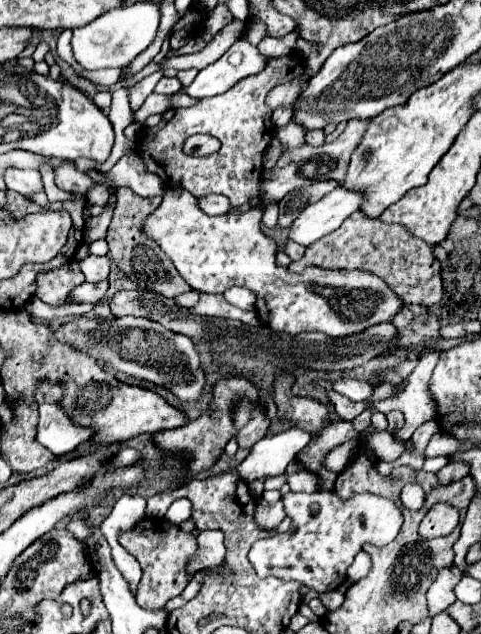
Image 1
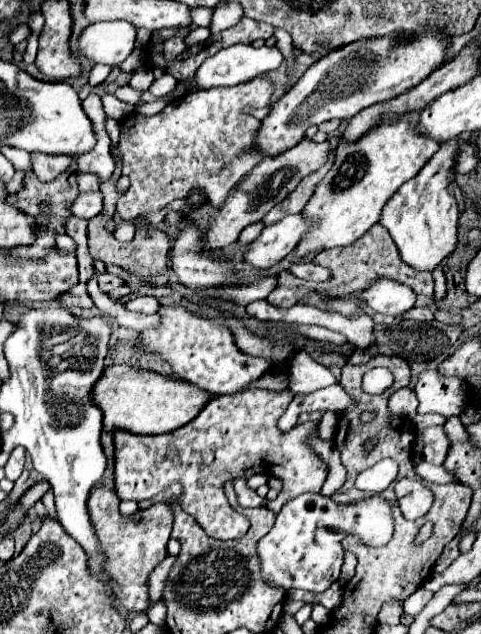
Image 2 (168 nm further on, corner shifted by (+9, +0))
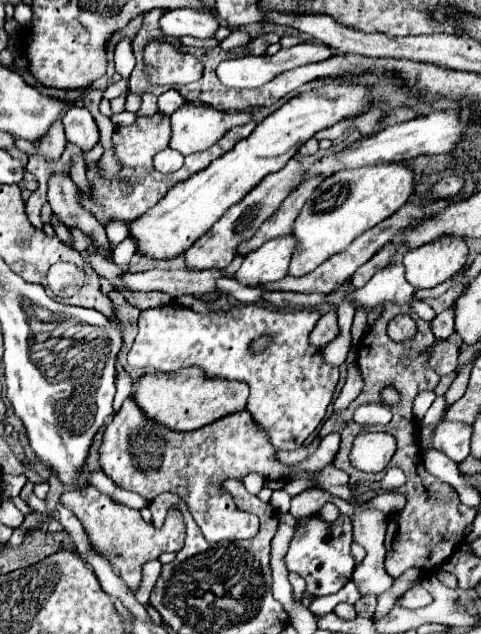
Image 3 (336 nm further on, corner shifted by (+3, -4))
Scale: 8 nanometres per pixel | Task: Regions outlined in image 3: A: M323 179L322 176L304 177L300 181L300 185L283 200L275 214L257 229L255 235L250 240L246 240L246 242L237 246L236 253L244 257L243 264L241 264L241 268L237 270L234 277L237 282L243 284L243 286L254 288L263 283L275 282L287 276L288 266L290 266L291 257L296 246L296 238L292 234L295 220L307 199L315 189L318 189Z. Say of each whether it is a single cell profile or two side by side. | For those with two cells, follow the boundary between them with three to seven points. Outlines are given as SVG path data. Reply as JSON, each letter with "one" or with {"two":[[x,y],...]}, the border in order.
{"A":{"two":[[291,234],[273,237],[250,251],[244,257]]}}

